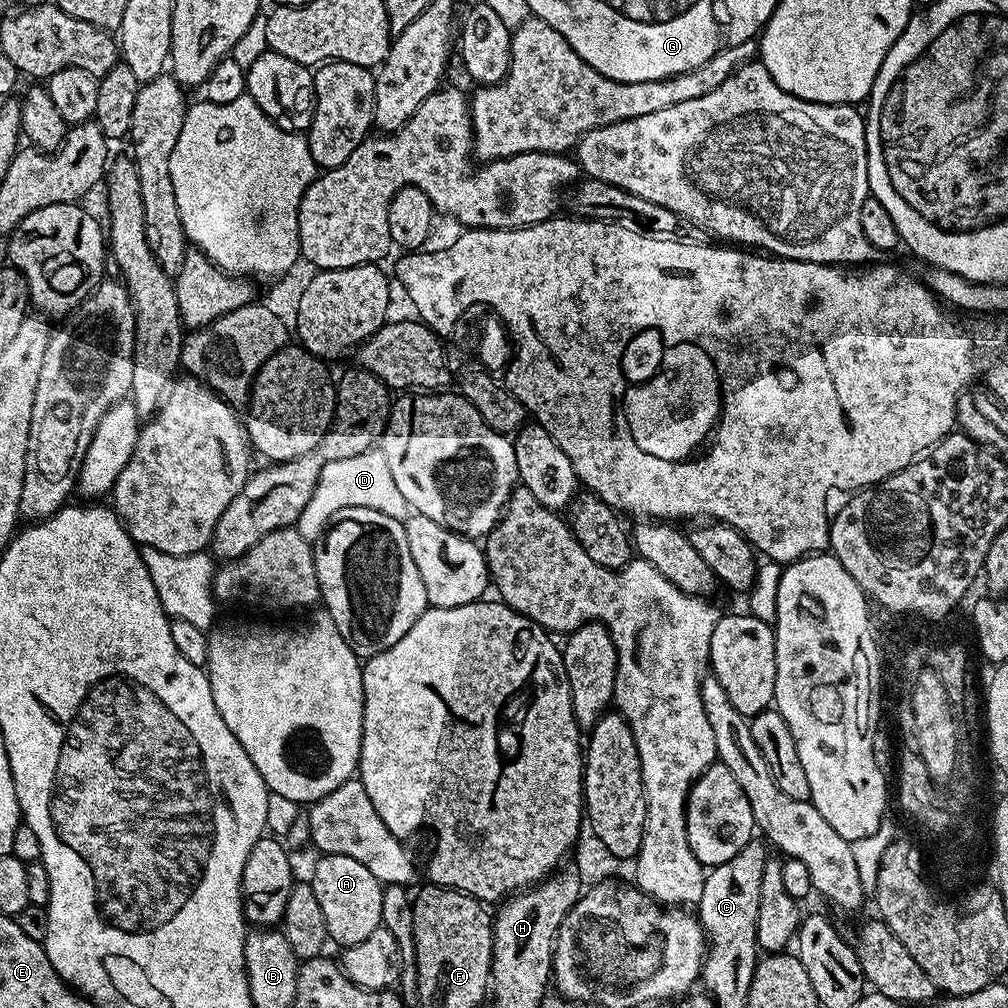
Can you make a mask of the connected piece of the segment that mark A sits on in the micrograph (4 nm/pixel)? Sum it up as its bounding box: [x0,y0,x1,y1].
[311,855,384,946]

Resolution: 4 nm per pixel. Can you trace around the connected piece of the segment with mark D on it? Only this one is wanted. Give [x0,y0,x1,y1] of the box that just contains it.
[294,450,410,542]

